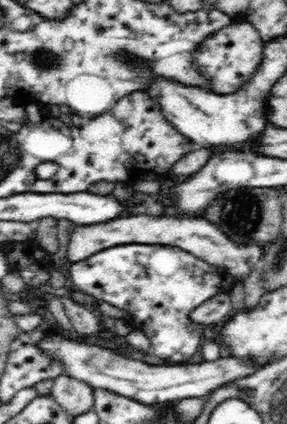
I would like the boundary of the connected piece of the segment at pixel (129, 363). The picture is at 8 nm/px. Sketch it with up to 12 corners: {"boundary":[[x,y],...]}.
{"boundary":[[48,333],[69,377],[148,406],[207,396],[259,368],[230,355],[152,365]]}

